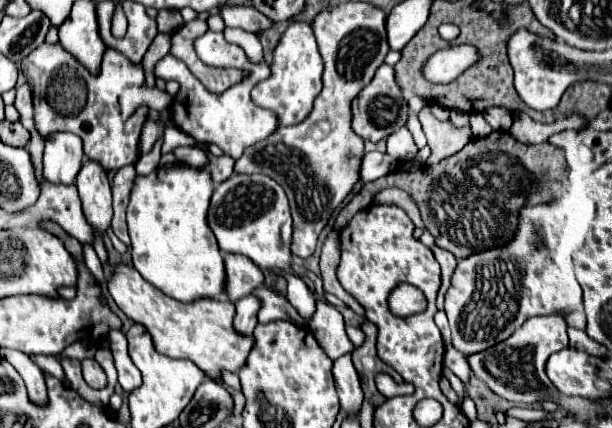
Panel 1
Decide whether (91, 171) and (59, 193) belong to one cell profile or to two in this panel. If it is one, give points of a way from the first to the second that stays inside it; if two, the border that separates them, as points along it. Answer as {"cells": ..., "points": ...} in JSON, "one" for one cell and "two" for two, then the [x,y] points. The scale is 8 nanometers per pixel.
{"cells":"two","points":[[75,184],[76,188],[78,188],[80,200],[82,200],[82,208],[86,218],[90,226],[95,230],[95,242],[93,245]]}

